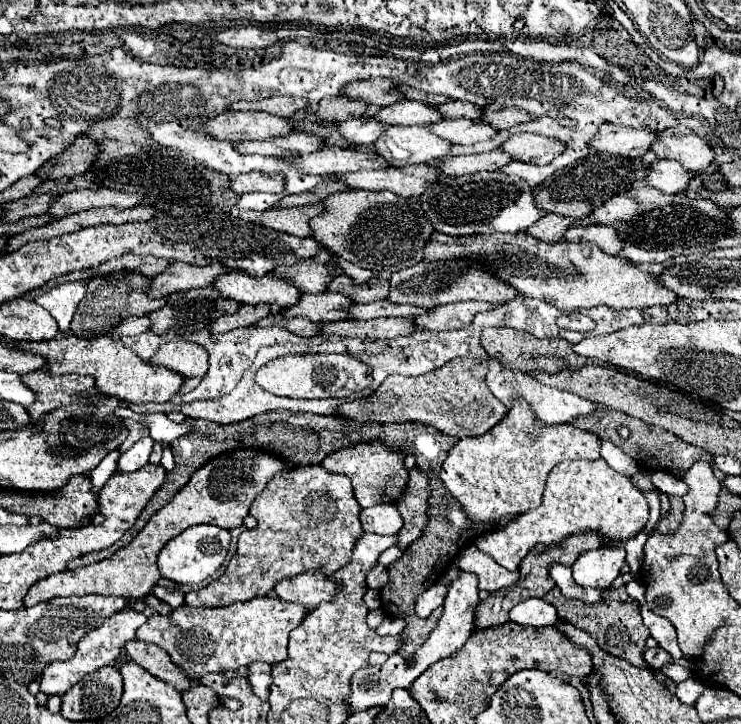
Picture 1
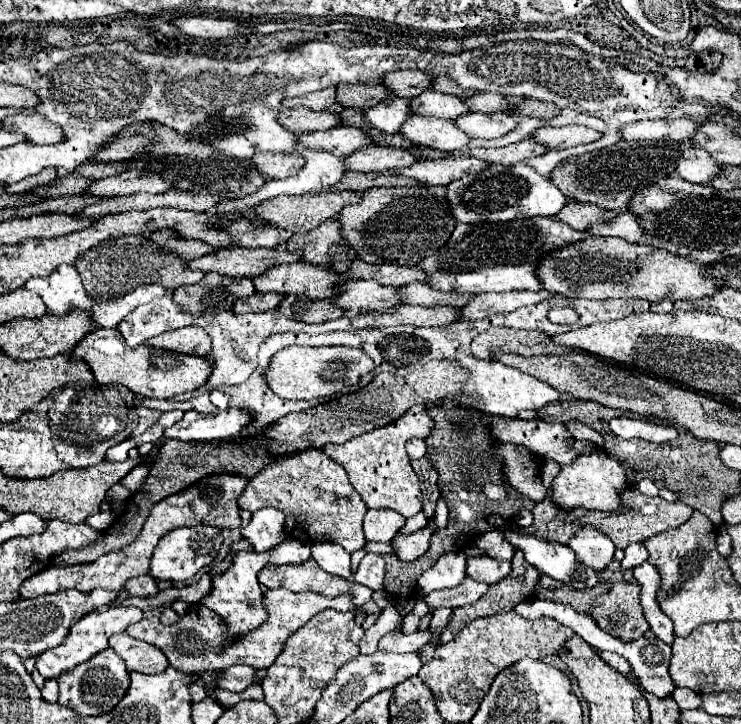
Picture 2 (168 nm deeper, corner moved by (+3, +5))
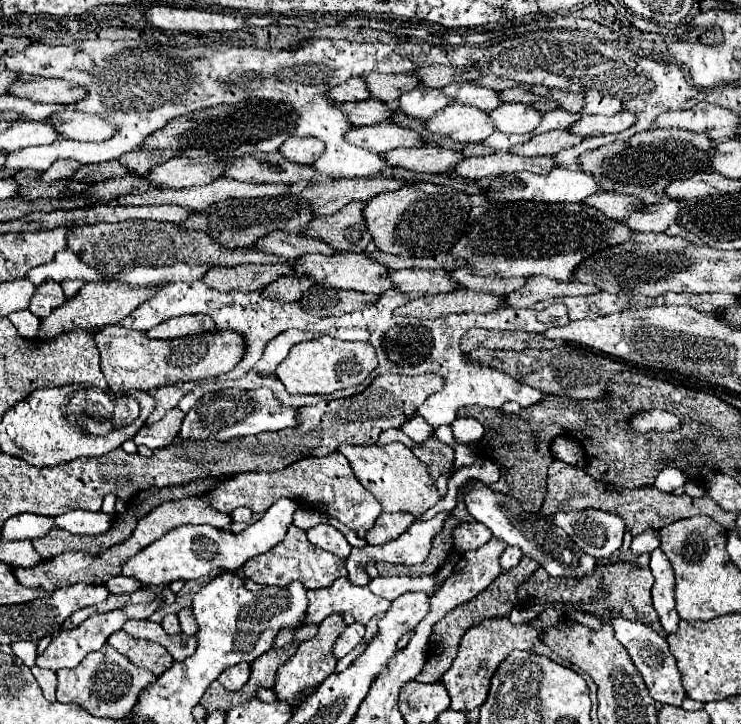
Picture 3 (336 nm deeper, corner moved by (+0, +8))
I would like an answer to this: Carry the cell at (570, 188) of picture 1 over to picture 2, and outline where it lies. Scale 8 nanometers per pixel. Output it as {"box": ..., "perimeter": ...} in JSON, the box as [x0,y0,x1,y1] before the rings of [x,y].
{"box":[551,140,681,212],"perimeter":[[[621,140],[593,154],[583,154],[563,160],[551,172],[551,180],[577,202],[589,202],[607,210],[625,212],[635,192],[649,188],[651,184],[655,184],[655,180],[667,178],[675,172],[675,164],[679,162],[679,156],[681,156],[681,144],[673,140],[667,142]]]}

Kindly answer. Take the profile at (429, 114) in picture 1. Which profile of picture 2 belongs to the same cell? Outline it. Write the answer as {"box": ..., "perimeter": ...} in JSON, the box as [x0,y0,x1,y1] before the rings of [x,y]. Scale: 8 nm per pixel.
{"box":[409,90,471,118],"perimeter":[[[435,90],[423,92],[421,96],[413,98],[409,104],[411,104],[411,110],[415,114],[439,116],[439,118],[457,118],[457,116],[471,112],[463,98],[451,96],[451,94],[441,94]]]}

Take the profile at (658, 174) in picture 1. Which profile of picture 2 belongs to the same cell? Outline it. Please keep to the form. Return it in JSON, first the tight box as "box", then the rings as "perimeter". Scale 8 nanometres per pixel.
{"box":[677,148,721,184],"perimeter":[[[701,148],[685,150],[681,156],[681,162],[677,166],[677,176],[697,182],[697,184],[709,184],[713,178],[721,174],[721,166]]]}

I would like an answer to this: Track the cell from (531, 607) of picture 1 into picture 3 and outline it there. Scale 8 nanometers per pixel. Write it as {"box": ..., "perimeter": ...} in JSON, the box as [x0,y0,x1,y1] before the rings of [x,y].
{"box":[564,603,684,705],"perimeter":[[[566,603],[564,605],[564,613],[568,617],[572,617],[574,621],[578,621],[580,625],[586,625],[588,629],[602,629],[604,625],[610,625],[614,627],[614,633],[616,633],[616,639],[624,645],[624,649],[630,653],[636,669],[640,671],[640,675],[644,677],[644,683],[650,691],[650,697],[656,701],[656,703],[664,703],[664,705],[682,705],[682,699],[684,699],[684,689],[682,689],[682,681],[680,681],[680,673],[678,673],[678,667],[676,667],[676,661],[668,649],[668,641],[666,637],[658,635],[656,631],[650,629],[650,625],[644,625],[644,623],[636,623],[636,621],[626,621],[622,617],[614,617],[614,619],[600,619],[592,613],[586,613],[586,611],[578,611],[572,603]]]}

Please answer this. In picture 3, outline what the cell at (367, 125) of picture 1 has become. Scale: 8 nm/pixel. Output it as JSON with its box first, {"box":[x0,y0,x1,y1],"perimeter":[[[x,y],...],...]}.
{"box":[398,85,452,119],"perimeter":[[[418,85],[412,89],[412,93],[404,93],[400,97],[398,109],[410,119],[428,119],[450,103],[452,101],[446,101],[446,95],[442,95],[442,91]]]}

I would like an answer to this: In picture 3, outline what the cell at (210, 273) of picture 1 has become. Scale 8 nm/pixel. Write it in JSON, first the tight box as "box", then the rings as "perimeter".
{"box":[248,233,336,261],"perimeter":[[[270,233],[262,239],[258,239],[252,247],[248,249],[256,249],[262,253],[272,253],[284,261],[288,259],[298,259],[306,253],[324,253],[324,255],[332,255],[336,253],[334,249],[330,249],[330,245],[326,245],[320,239],[306,239],[300,235],[290,235],[290,233]]]}

